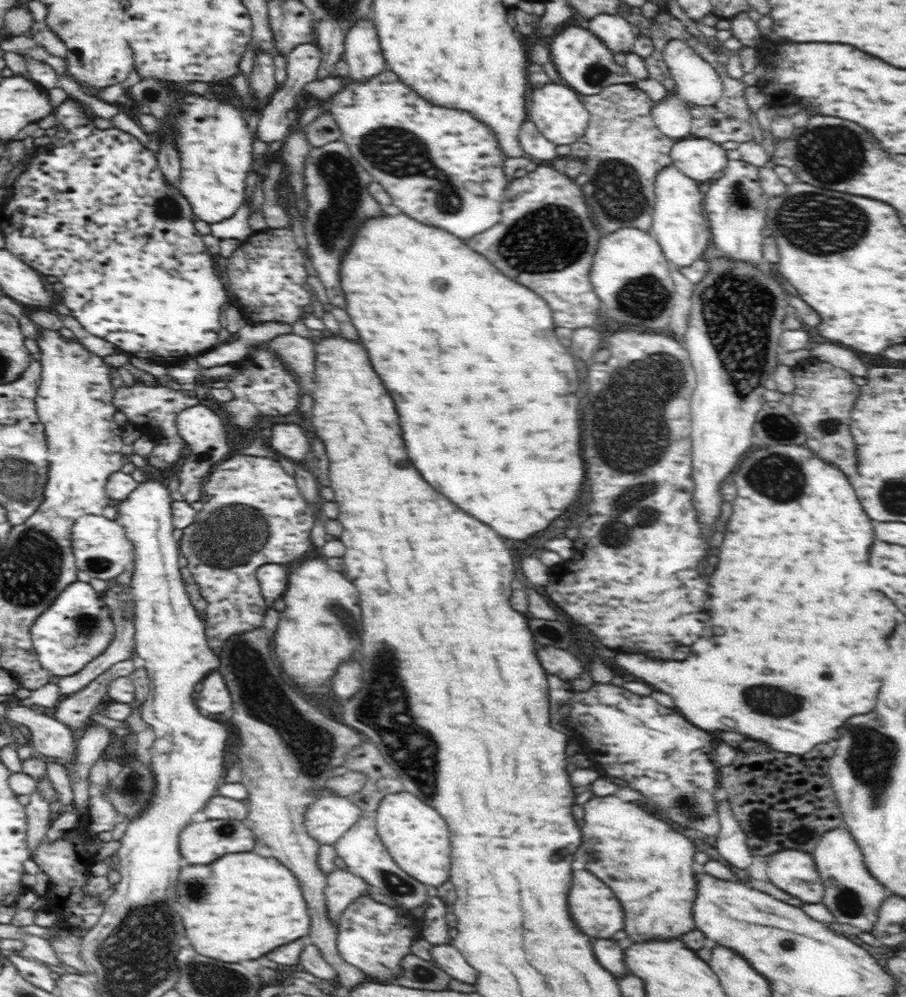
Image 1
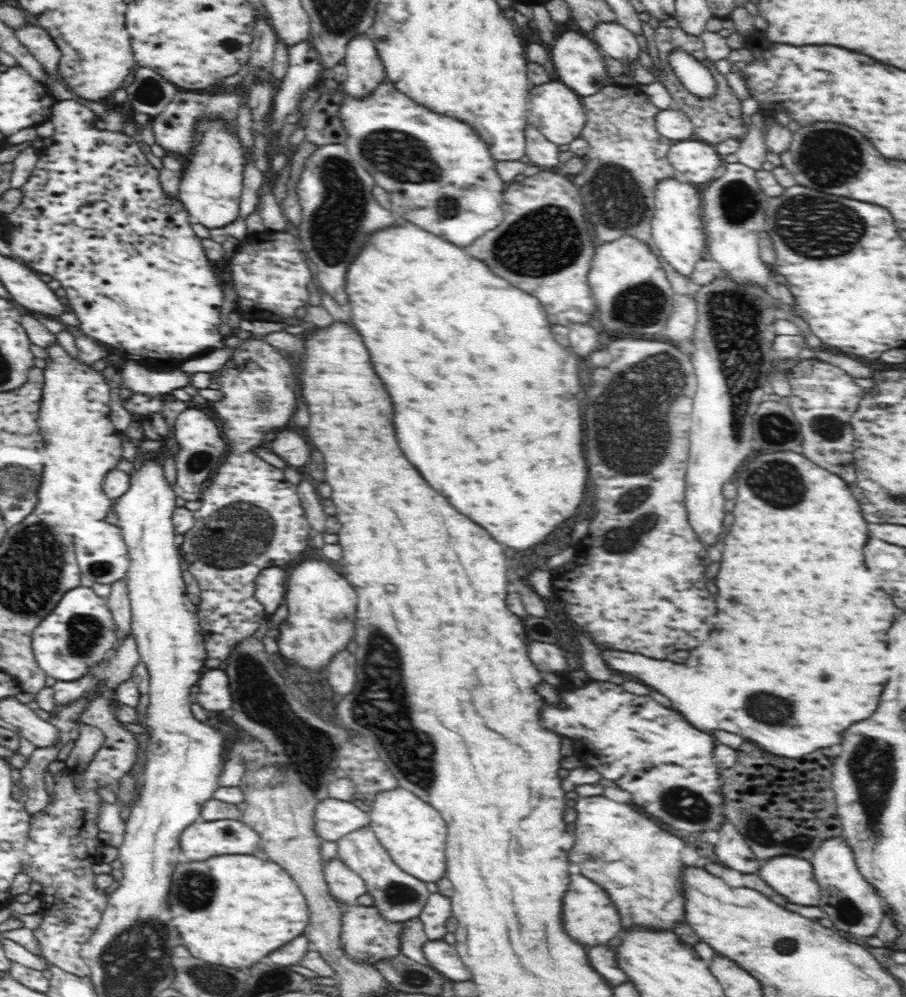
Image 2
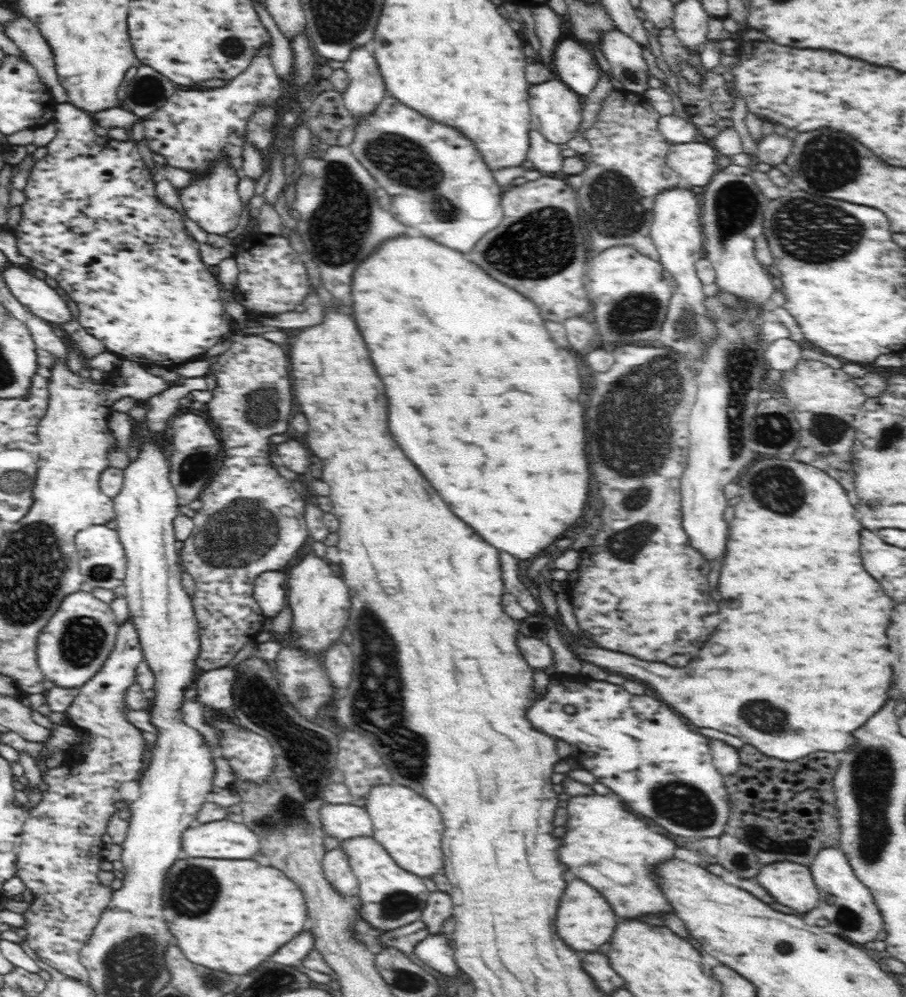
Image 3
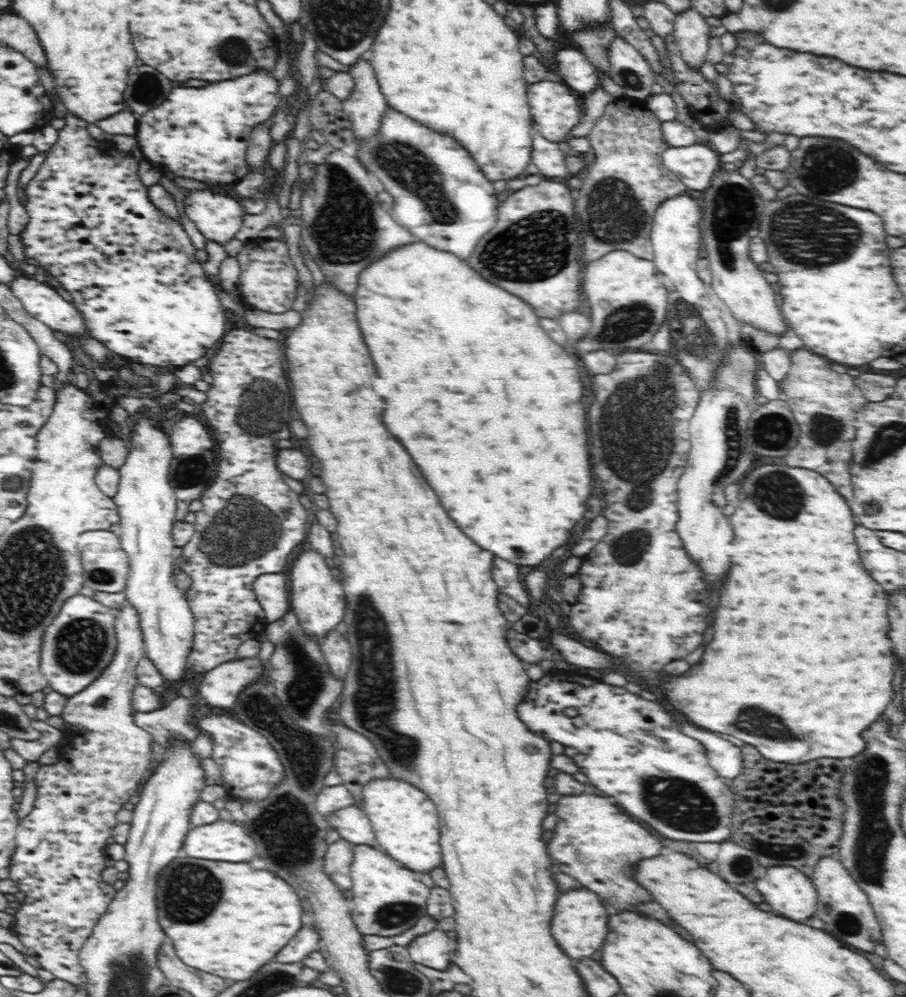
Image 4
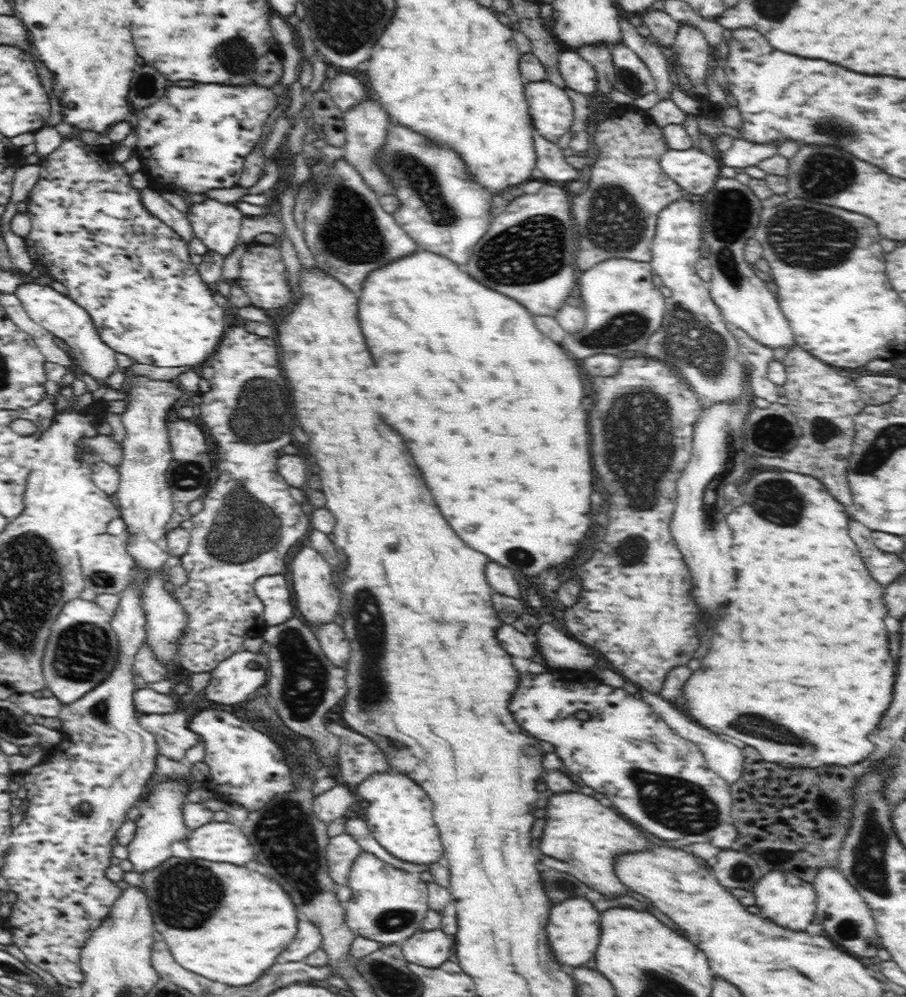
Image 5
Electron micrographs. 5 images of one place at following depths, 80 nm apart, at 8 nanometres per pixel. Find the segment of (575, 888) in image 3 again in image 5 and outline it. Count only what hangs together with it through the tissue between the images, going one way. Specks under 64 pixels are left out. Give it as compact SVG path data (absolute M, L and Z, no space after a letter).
M584 897L567 898L551 905L546 933L560 964L582 966L596 954L601 936L600 914L601 912L594 908L592 902Z

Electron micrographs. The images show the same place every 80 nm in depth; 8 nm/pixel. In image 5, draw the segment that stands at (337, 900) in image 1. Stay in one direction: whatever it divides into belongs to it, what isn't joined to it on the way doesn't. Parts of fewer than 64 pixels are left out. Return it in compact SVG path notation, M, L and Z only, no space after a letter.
M346 832L329 838L327 866L329 876L338 885L348 885L348 874L360 854L361 846Z

